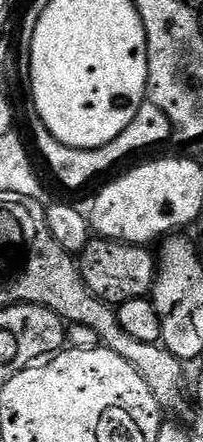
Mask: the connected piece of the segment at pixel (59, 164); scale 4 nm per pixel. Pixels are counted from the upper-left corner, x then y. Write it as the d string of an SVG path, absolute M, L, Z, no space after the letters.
M140 107L139 112L135 112L135 120L131 120L131 124L127 124L127 128L117 130L109 143L106 141L104 144L94 145L92 150L71 148L59 140L55 140L55 136L51 136L47 124L43 124L41 118L34 117L32 121L33 138L37 141L38 152L45 157L46 164L53 169L54 176L69 190L77 190L80 186L87 185L92 178L107 173L112 166L119 165L124 158L129 158L132 154L139 153L140 150L149 150L152 146L161 146L168 138L174 137L172 121L159 108L143 110Z

